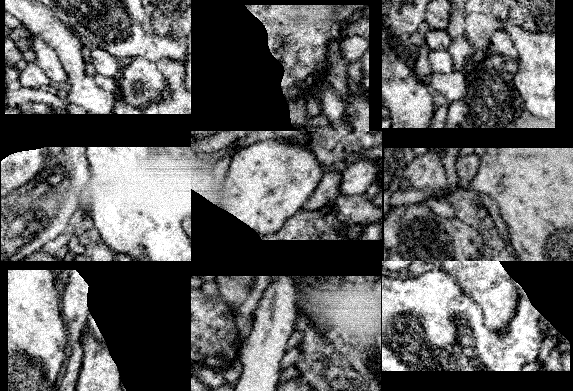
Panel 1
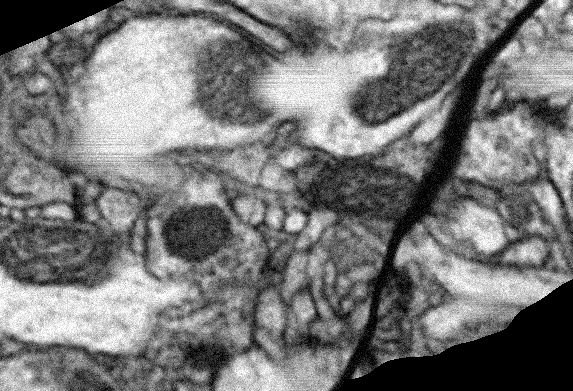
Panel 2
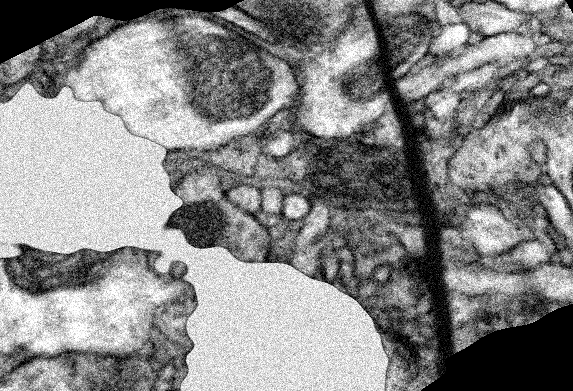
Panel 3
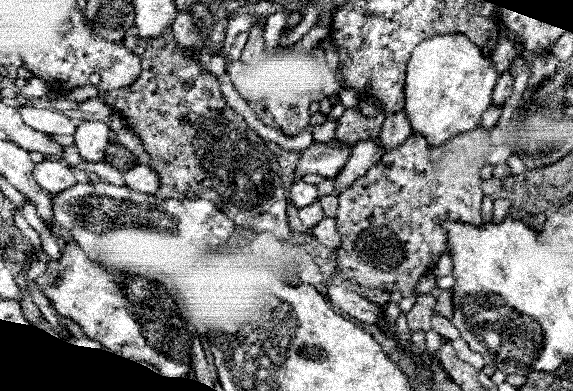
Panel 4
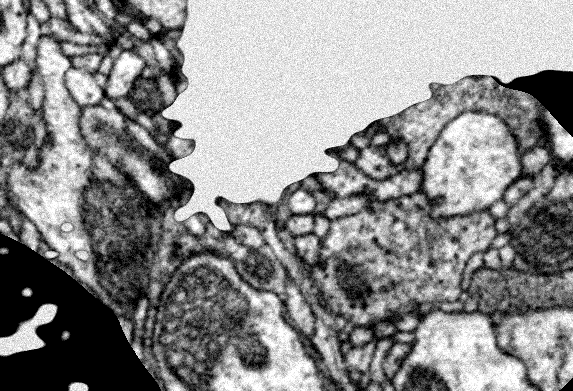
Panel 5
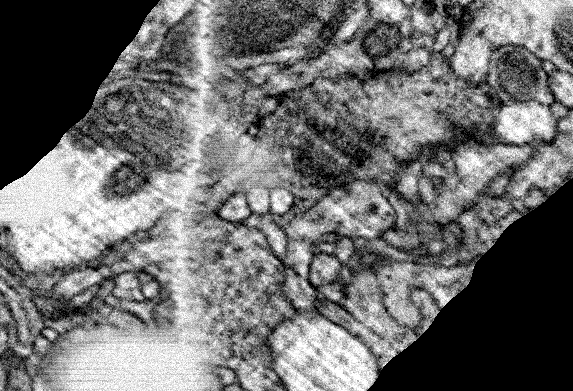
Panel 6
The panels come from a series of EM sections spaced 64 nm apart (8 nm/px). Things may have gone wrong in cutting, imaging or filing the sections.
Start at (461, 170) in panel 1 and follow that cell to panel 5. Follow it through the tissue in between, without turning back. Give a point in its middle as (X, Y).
(298, 309)

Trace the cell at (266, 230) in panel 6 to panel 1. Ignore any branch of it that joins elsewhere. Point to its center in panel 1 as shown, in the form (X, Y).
(358, 178)

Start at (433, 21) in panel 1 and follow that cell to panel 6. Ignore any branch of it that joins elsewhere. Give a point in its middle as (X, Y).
(237, 208)

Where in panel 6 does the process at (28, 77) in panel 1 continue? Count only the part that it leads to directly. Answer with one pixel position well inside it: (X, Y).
(390, 8)

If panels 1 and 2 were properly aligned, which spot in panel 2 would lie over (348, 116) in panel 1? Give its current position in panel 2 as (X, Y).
(418, 347)

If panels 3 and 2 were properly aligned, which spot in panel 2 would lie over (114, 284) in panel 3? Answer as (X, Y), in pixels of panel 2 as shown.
(109, 282)

